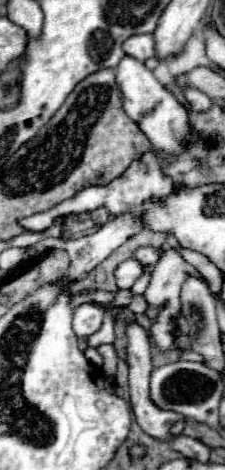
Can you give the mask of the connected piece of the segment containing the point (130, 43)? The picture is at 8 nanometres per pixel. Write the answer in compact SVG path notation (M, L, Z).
M134 35L134 37L128 37L124 41L124 51L130 57L146 61L146 59L150 59L150 57L156 55L154 37L152 35Z

